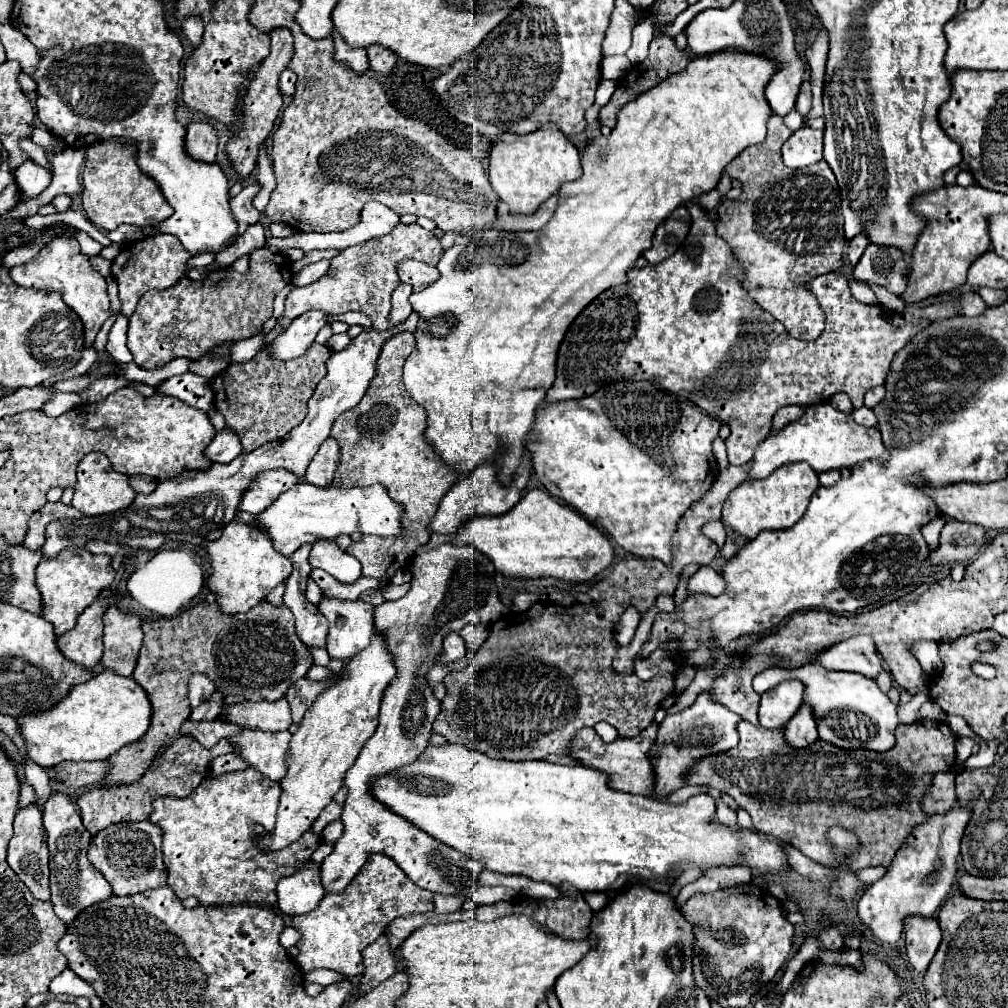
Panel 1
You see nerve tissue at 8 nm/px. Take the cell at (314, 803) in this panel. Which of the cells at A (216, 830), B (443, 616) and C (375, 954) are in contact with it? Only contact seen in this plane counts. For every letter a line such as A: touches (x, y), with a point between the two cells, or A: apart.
A: touches (287, 845)
B: touches (380, 704)
C: apart

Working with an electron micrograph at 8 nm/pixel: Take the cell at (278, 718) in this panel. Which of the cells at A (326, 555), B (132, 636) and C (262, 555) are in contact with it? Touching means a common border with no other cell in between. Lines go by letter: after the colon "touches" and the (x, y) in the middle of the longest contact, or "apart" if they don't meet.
A: apart
B: apart
C: apart

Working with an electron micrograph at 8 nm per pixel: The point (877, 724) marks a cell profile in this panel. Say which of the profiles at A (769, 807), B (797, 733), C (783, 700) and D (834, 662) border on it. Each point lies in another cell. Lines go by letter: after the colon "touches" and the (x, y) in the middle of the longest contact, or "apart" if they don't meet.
A: touches (862, 748)
B: touches (815, 717)
C: touches (786, 680)
D: touches (841, 670)

